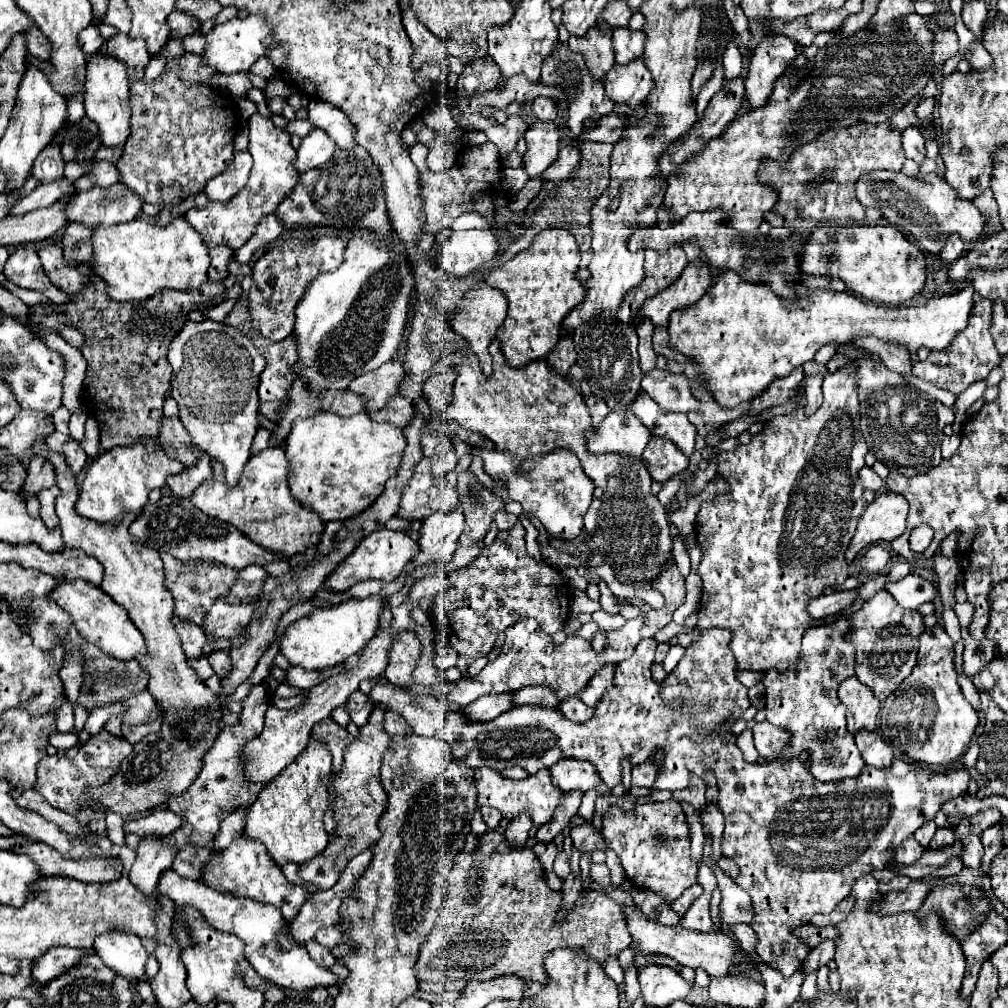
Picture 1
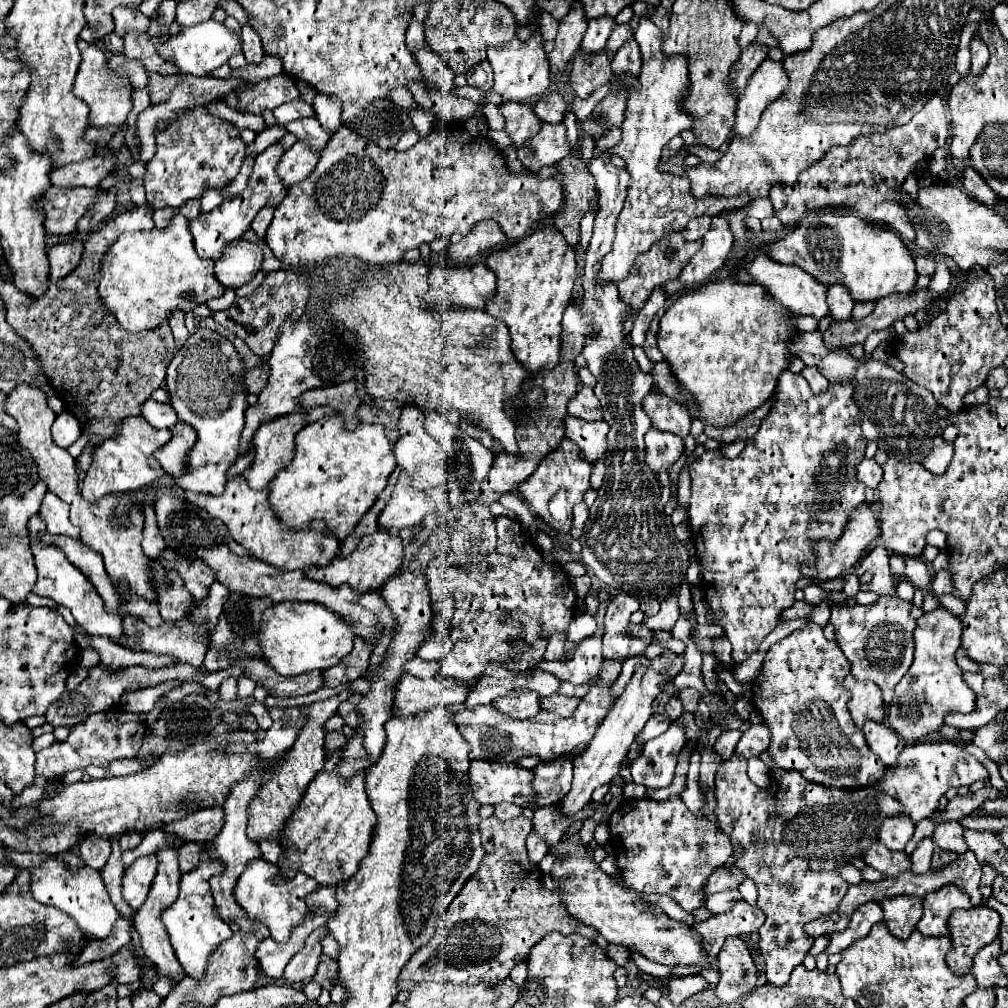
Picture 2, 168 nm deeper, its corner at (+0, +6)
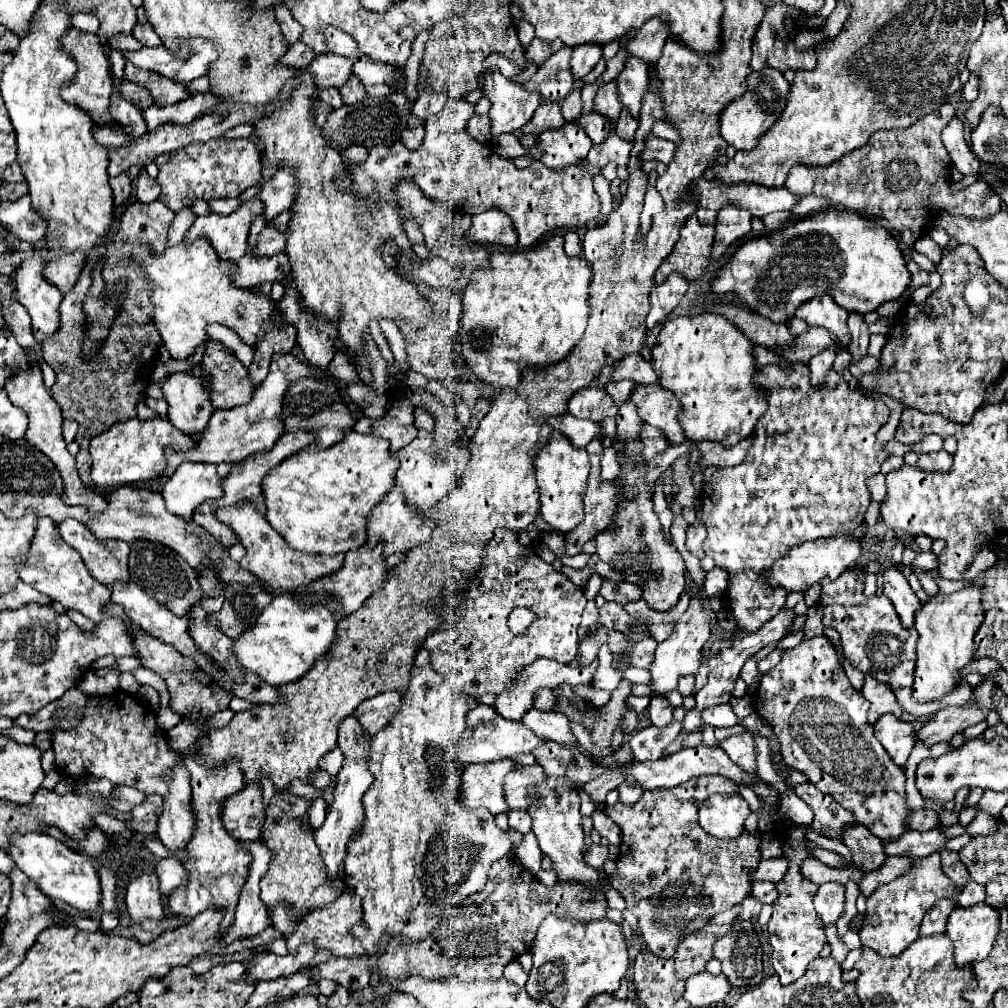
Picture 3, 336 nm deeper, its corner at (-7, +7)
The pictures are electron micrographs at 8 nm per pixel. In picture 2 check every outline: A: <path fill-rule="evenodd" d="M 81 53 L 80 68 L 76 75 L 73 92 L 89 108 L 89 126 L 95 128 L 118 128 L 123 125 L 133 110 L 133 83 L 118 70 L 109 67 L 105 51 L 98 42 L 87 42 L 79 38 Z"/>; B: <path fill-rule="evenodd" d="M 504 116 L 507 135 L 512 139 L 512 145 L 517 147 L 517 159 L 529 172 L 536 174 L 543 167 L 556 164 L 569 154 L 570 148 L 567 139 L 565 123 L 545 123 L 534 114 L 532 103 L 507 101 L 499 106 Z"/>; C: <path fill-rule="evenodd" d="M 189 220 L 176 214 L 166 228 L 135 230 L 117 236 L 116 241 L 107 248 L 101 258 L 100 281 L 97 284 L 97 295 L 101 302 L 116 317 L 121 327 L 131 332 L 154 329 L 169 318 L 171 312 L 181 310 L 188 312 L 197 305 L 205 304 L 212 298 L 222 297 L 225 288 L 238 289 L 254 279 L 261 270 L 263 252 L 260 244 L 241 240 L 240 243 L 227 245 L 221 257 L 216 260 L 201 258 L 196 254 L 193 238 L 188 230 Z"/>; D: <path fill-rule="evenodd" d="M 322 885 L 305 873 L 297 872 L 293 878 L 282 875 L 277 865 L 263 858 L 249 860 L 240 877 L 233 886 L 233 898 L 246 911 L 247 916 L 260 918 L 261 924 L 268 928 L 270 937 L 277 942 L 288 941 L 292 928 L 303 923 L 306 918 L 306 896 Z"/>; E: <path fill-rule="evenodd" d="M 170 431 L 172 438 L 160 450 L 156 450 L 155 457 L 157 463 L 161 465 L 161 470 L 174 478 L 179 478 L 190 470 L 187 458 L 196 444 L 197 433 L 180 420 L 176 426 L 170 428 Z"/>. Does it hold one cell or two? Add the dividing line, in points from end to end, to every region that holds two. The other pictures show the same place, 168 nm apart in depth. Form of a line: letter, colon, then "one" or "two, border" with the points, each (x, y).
A: one
B: two, border (541, 122), (536, 134), (518, 148)
C: two, border (215, 260), (213, 265), (214, 275), (225, 287)
D: one
E: one

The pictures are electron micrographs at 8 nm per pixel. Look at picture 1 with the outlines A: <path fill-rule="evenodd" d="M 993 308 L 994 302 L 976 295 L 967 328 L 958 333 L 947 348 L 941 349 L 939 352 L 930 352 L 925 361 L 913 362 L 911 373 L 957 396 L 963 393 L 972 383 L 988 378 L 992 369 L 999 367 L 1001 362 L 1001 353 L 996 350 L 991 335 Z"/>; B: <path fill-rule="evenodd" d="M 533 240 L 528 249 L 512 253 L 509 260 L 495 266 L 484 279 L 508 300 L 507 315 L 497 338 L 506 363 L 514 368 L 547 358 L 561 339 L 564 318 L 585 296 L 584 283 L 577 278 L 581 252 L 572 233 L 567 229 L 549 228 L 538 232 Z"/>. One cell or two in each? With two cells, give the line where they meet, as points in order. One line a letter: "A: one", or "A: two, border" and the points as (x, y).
A: one
B: one

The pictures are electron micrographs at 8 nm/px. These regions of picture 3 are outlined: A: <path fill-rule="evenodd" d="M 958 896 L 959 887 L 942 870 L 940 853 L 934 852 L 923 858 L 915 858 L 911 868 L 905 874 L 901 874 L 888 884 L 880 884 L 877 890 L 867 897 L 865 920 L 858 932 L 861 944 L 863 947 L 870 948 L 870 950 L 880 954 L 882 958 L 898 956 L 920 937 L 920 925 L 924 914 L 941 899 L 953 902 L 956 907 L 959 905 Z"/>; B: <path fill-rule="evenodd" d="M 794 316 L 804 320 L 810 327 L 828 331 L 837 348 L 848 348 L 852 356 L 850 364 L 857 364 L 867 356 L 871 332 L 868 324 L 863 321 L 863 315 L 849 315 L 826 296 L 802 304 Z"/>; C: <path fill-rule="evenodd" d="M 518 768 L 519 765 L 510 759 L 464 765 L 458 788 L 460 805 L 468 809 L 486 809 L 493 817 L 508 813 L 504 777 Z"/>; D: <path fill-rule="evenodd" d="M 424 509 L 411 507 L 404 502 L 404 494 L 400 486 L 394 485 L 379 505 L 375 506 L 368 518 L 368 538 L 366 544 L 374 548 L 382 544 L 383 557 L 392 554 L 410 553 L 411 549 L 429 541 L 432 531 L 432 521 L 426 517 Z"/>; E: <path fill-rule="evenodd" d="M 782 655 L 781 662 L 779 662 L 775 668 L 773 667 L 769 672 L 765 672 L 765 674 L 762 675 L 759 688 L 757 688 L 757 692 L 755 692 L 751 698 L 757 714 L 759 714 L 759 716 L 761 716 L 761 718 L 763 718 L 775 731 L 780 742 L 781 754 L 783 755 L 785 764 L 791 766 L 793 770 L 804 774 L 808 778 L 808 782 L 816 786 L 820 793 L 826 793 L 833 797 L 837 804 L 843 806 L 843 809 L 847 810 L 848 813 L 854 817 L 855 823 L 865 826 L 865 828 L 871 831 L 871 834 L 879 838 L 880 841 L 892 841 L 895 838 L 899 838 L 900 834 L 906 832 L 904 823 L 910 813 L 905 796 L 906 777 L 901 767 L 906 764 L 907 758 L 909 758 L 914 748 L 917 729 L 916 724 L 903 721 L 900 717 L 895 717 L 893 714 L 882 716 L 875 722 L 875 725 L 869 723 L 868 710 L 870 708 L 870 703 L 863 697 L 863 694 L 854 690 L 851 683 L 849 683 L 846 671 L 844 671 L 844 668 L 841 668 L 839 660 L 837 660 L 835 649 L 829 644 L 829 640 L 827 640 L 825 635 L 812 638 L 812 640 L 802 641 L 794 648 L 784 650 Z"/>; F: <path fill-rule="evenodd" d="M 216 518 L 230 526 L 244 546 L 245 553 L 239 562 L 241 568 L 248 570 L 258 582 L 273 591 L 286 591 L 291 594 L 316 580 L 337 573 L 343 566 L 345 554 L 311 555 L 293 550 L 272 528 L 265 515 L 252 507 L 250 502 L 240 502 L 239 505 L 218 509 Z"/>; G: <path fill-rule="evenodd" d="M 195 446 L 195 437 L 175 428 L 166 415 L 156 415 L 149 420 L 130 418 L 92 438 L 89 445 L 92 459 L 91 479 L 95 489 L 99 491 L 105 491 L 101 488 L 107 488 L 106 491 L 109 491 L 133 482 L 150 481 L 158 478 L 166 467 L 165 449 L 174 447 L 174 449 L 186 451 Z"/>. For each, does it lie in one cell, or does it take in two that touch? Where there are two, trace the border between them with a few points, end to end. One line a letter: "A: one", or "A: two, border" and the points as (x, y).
A: one
B: two, border (850, 315), (847, 318), (847, 326), (850, 333), (849, 347)
C: one
D: one
E: two, border (872, 725), (874, 737), (889, 757), (900, 767)
F: one
G: one

